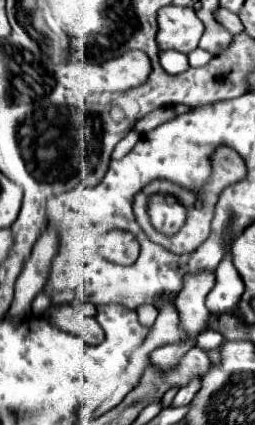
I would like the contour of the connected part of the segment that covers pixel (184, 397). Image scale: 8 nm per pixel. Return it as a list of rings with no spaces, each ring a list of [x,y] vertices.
[[[193,379],[189,385],[185,385],[185,387],[181,387],[179,391],[177,391],[177,395],[173,397],[173,401],[171,401],[171,407],[179,407],[179,405],[187,405],[193,397],[195,397],[195,393],[201,389],[201,379]]]

